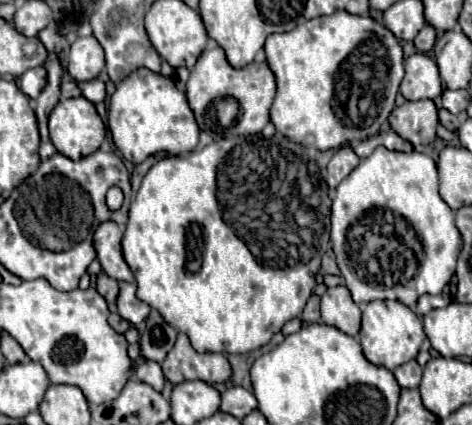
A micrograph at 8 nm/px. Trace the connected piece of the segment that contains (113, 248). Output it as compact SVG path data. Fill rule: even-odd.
M103 222L95 232L95 250L97 258L103 266L103 272L115 280L133 282L133 272L127 266L123 252L121 252L121 238L123 232L115 222Z

